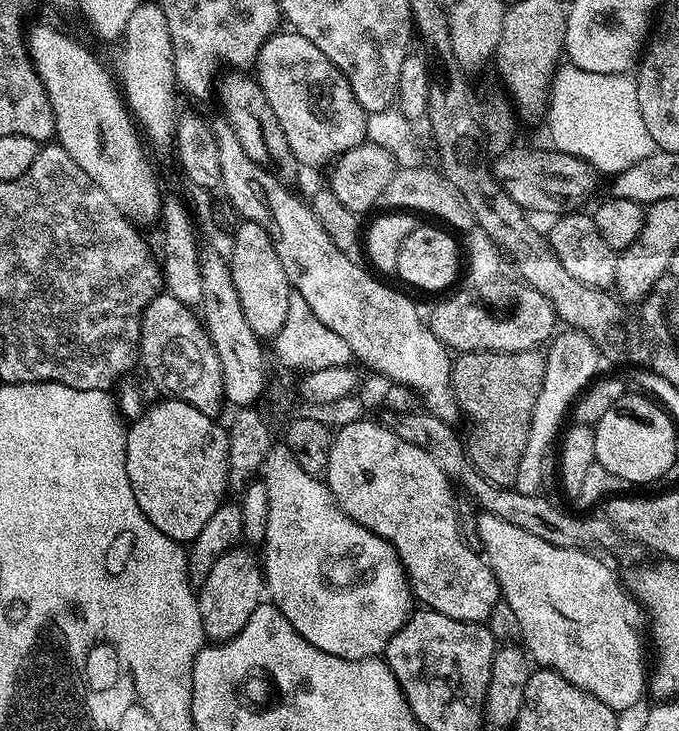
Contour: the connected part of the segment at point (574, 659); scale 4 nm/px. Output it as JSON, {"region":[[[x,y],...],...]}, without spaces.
{"region":[[[481,511],[479,515],[475,517],[476,534],[480,538],[483,555],[486,557],[489,566],[491,566],[494,578],[498,582],[503,603],[508,604],[510,606],[510,610],[514,610],[515,616],[518,617],[518,626],[520,627],[519,639],[522,641],[523,647],[526,649],[529,657],[531,657],[531,659],[535,661],[535,663],[537,660],[537,665],[539,665],[540,668],[551,668],[553,672],[562,674],[562,678],[566,678],[566,682],[570,682],[574,686],[578,686],[582,690],[586,690],[590,694],[594,694],[594,698],[598,698],[598,702],[606,702],[606,706],[610,706],[618,714],[624,714],[624,711],[626,711],[627,708],[634,707],[635,704],[643,698],[644,692],[646,696],[646,689],[649,687],[650,684],[650,672],[648,668],[644,669],[644,640],[642,637],[640,637],[640,616],[642,620],[642,608],[641,605],[638,603],[636,597],[633,596],[631,591],[629,591],[629,589],[626,587],[625,581],[623,584],[623,582],[620,581],[618,577],[616,577],[615,570],[612,569],[610,565],[603,564],[603,562],[600,561],[603,559],[601,559],[599,555],[593,554],[591,552],[584,552],[583,550],[581,550],[581,548],[563,548],[562,546],[554,546],[550,542],[546,542],[542,538],[536,537],[535,534],[529,534],[527,530],[521,530],[520,527],[513,526],[511,522],[502,522],[502,518],[498,518],[497,516],[495,516],[494,514],[490,514],[489,512]]]}

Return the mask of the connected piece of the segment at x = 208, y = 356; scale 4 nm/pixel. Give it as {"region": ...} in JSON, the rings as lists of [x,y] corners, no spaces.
{"region":[[[161,291],[159,296],[152,299],[142,314],[140,323],[140,360],[142,368],[148,371],[148,376],[161,388],[161,393],[169,397],[184,400],[190,406],[202,410],[208,416],[219,417],[220,407],[225,407],[224,387],[222,386],[222,366],[218,362],[218,354],[212,345],[212,339],[208,336],[201,317],[196,316],[191,307],[178,298],[174,298],[171,292]]]}

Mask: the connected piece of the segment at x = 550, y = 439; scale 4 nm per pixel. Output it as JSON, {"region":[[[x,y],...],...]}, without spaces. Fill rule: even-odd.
{"region":[[[564,330],[564,333],[557,333],[549,343],[545,351],[546,369],[542,378],[542,387],[538,390],[537,401],[534,402],[533,413],[530,418],[530,429],[526,438],[526,447],[522,452],[522,459],[518,464],[518,474],[515,475],[513,487],[520,494],[538,494],[541,491],[541,484],[544,478],[544,464],[548,448],[557,441],[562,427],[562,416],[573,407],[580,393],[597,377],[602,357],[598,349],[589,337],[577,330]]]}

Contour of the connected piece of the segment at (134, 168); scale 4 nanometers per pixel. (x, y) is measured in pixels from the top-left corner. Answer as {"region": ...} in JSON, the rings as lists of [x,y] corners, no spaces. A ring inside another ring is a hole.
{"region":[[[36,24],[29,27],[26,32],[28,56],[36,67],[38,78],[50,98],[50,106],[54,110],[54,122],[56,123],[55,139],[90,174],[90,178],[118,206],[123,213],[129,213],[133,207],[142,220],[157,219],[160,216],[162,203],[162,191],[156,182],[156,176],[152,170],[152,164],[144,153],[145,141],[138,131],[137,121],[130,111],[117,81],[104,69],[104,64],[84,44],[79,44],[72,36],[59,32],[52,24]]]}

